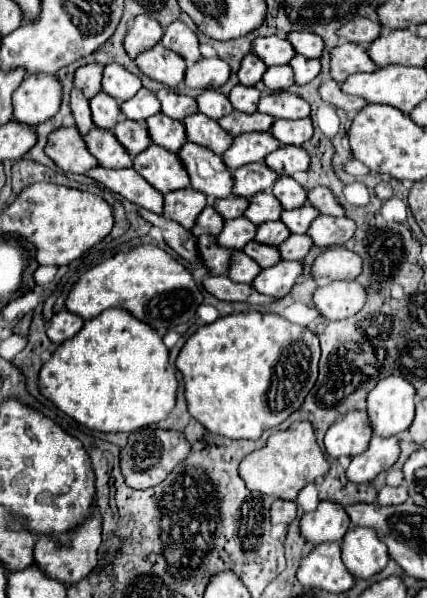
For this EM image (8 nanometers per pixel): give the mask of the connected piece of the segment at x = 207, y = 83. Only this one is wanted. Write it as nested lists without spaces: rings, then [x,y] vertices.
[[[219,57],[201,59],[187,69],[185,85],[195,89],[219,89],[221,85],[227,83],[229,75],[231,75],[231,67],[227,67],[223,59]]]

